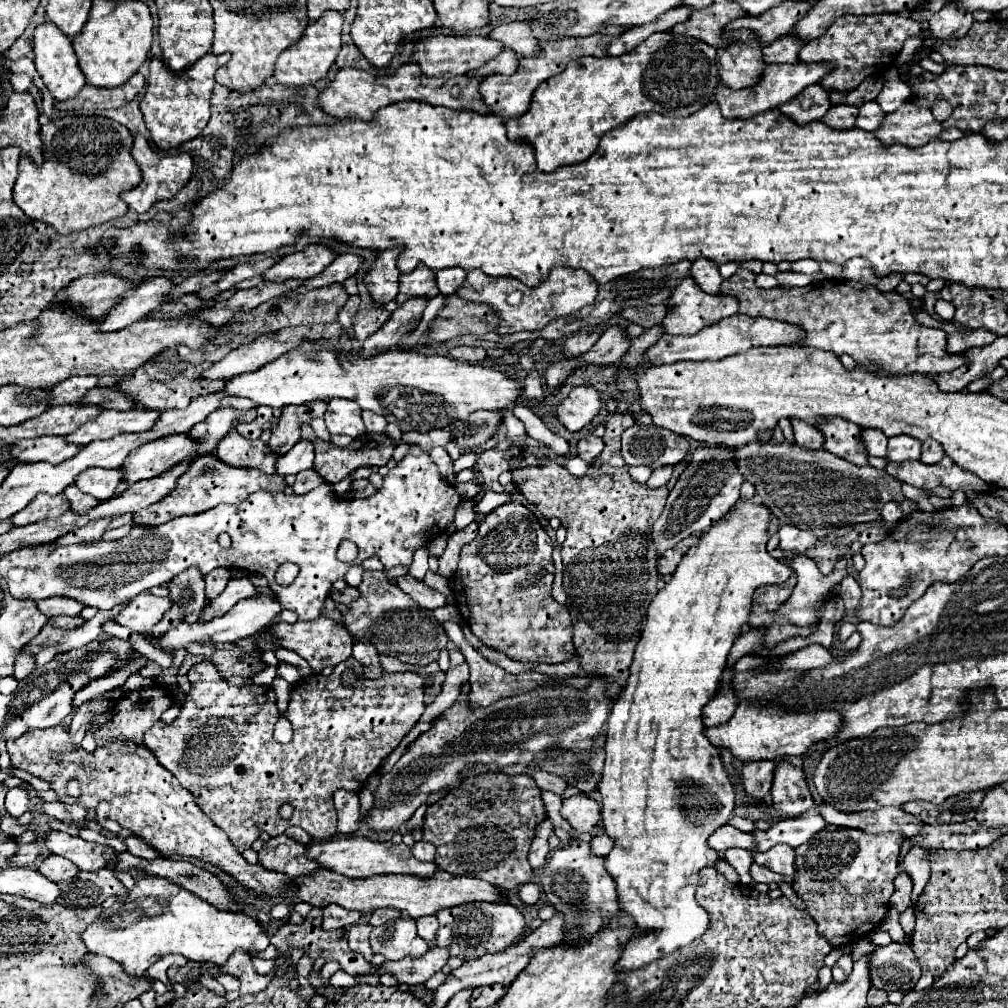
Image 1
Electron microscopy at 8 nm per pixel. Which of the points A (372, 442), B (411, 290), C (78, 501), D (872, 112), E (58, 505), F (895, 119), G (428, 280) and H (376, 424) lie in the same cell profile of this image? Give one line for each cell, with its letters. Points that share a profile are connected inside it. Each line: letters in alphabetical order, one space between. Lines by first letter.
A
B G
C
D
E
F
H

